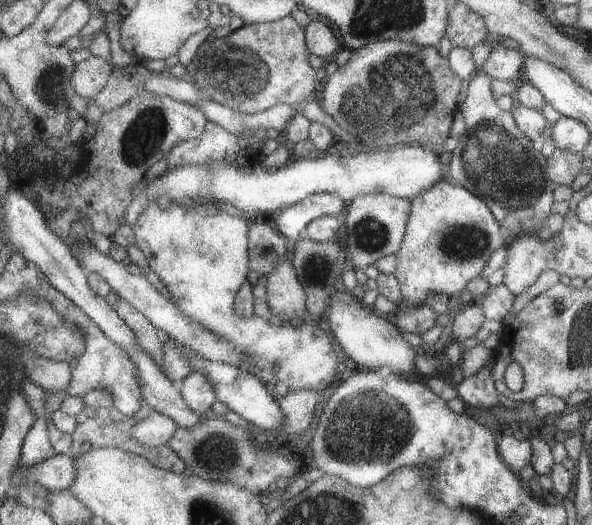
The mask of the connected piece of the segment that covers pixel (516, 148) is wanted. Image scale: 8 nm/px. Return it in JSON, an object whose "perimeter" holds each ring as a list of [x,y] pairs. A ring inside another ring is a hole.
{"perimeter":[[[480,71],[470,78],[460,107],[466,128],[457,147],[447,156],[447,180],[481,197],[502,230],[510,233],[507,238],[511,241],[520,233],[537,234],[550,213],[555,184],[545,175],[547,159],[540,153],[549,138],[548,126],[538,138],[528,140],[516,128],[512,113],[500,110],[492,98],[492,79]]]}

